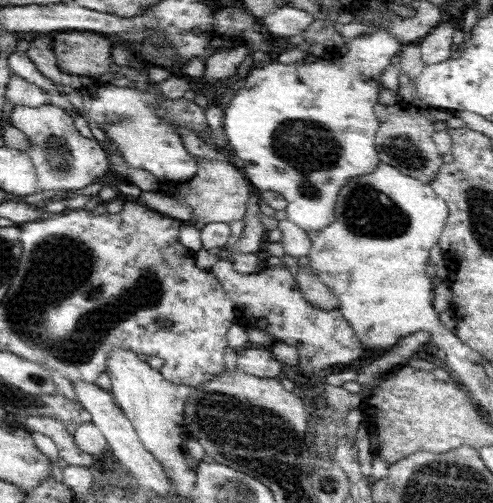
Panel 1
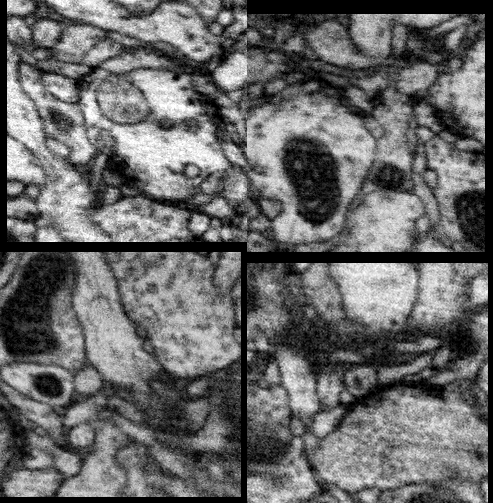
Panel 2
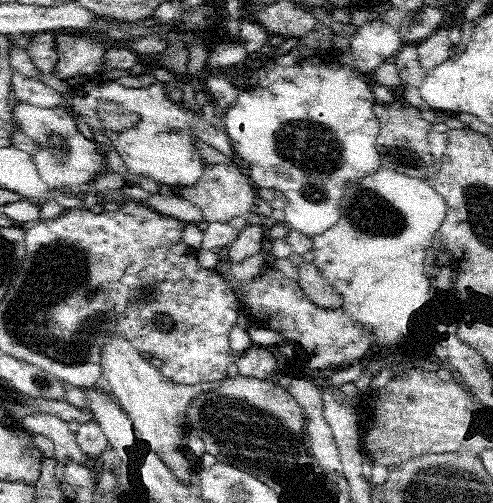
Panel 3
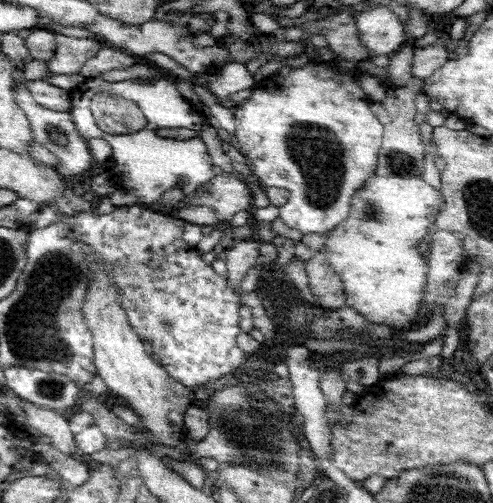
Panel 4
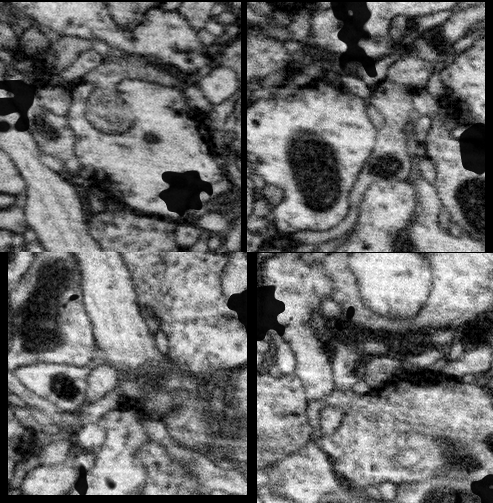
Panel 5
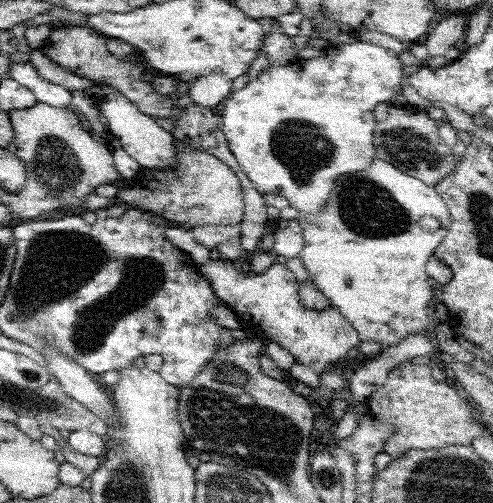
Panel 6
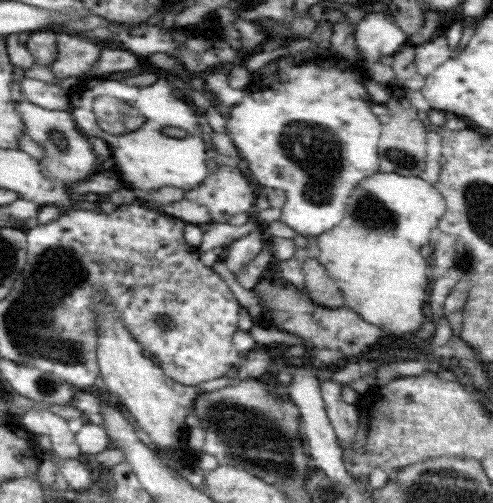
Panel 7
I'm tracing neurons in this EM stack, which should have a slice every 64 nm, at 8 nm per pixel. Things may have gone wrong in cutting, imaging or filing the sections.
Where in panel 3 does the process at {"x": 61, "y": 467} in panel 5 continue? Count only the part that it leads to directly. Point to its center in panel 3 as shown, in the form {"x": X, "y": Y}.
{"x": 9, "y": 496}

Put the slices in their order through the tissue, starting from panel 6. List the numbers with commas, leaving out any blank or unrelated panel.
6, 1, 3, 7, 4, 2, 5

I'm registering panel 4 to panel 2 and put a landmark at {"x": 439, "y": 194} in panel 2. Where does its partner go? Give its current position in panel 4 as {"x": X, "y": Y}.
{"x": 447, "y": 181}

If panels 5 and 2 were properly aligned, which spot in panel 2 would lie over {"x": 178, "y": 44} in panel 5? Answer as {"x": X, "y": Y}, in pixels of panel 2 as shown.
{"x": 191, "y": 32}

